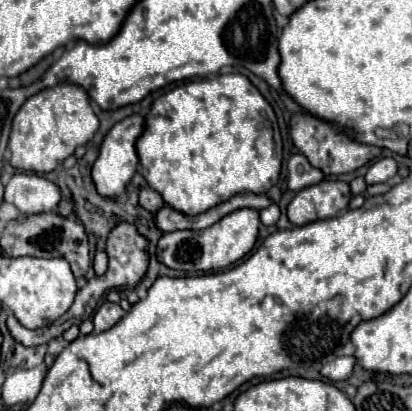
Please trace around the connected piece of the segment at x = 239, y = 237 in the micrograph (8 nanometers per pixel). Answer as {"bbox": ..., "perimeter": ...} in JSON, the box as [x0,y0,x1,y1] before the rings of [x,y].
{"bbox":[156,207,260,271],"perimeter":[[[250,207],[236,209],[230,215],[222,217],[218,223],[214,223],[212,227],[206,227],[202,231],[172,231],[170,237],[160,237],[156,257],[170,269],[182,269],[182,271],[224,269],[242,259],[254,247],[258,227],[260,227],[260,215],[256,209]]]}

